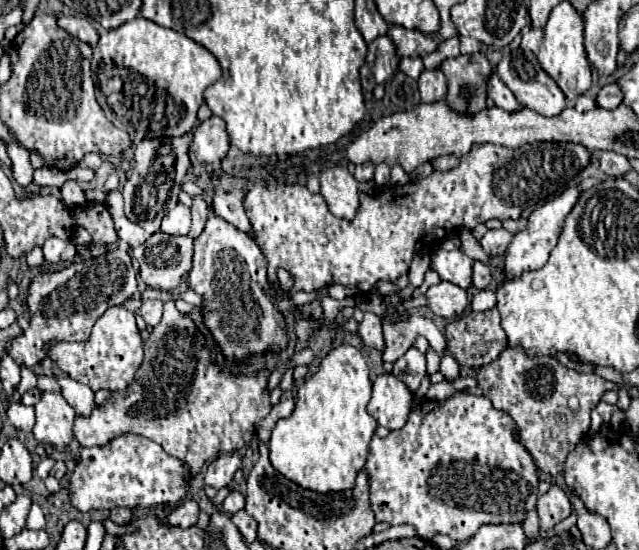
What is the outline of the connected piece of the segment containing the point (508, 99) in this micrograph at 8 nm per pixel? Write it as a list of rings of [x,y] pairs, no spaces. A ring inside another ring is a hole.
[[[493,74],[493,86],[489,86],[489,98],[493,98],[497,108],[503,108],[507,112],[519,112],[523,106],[517,102],[515,94]]]

